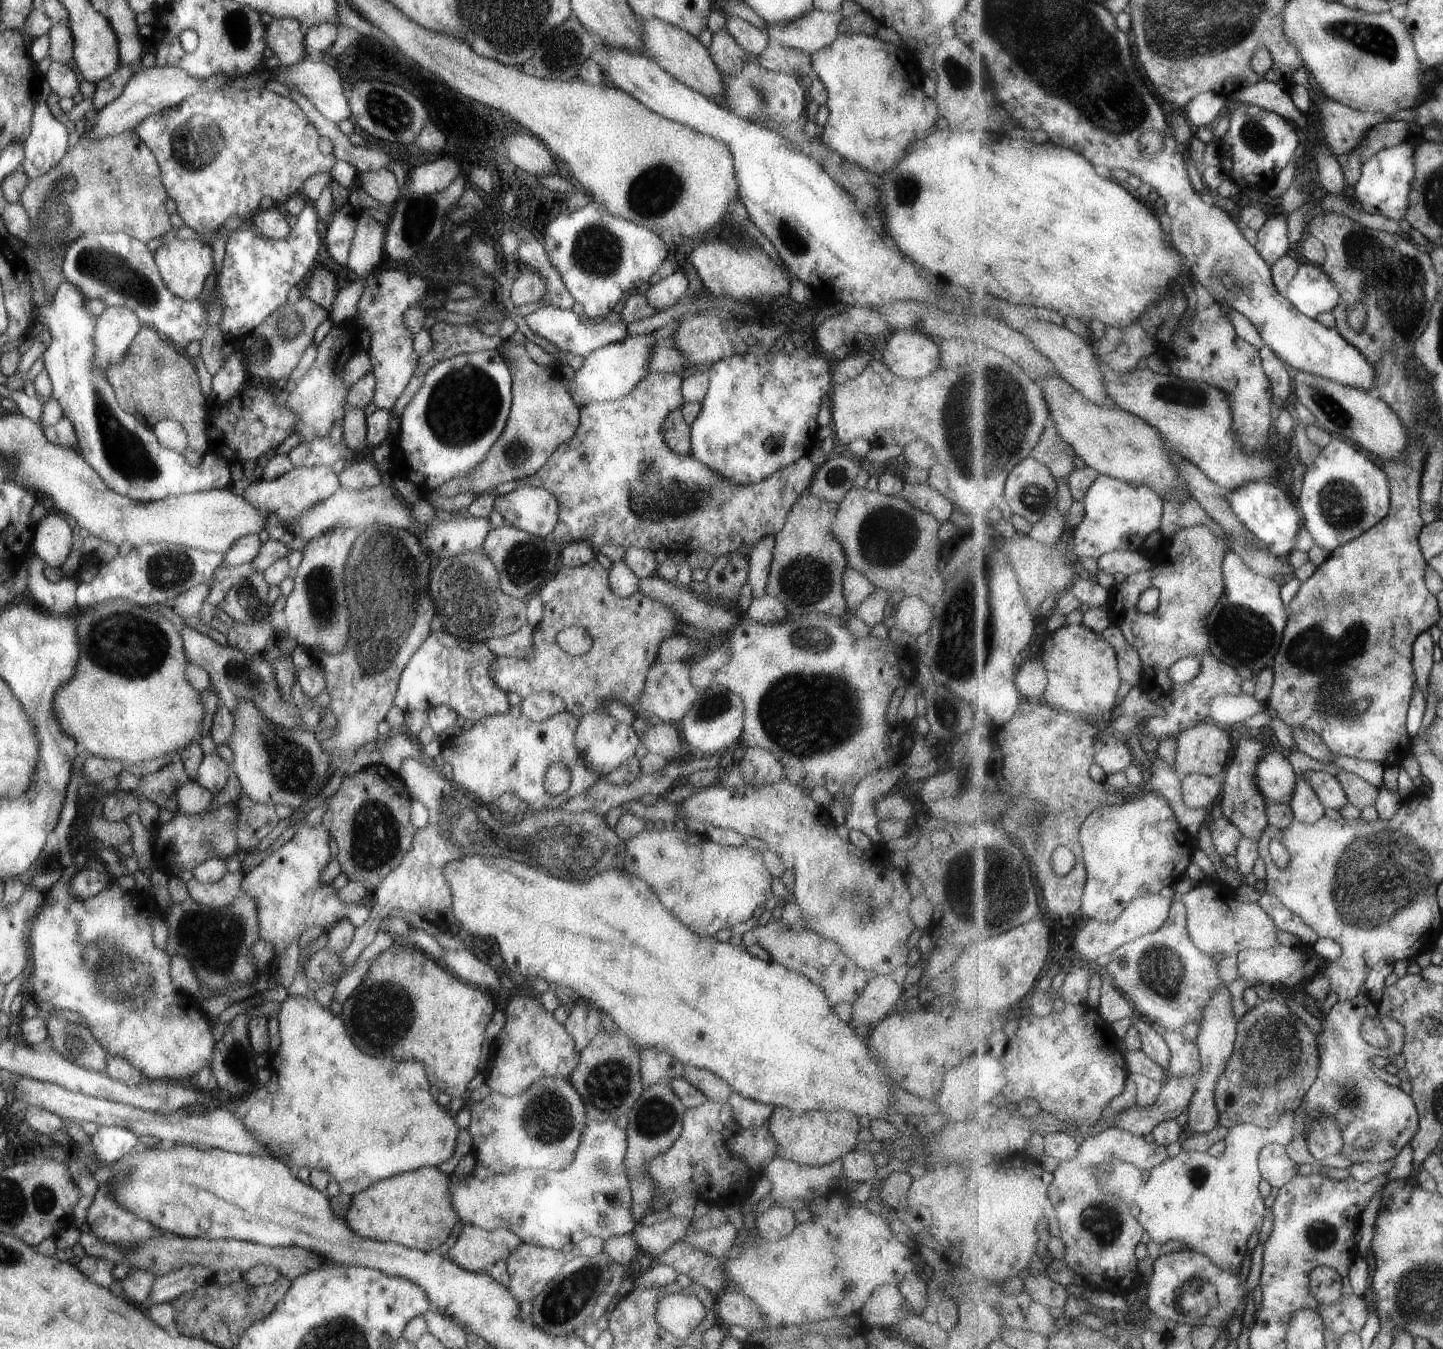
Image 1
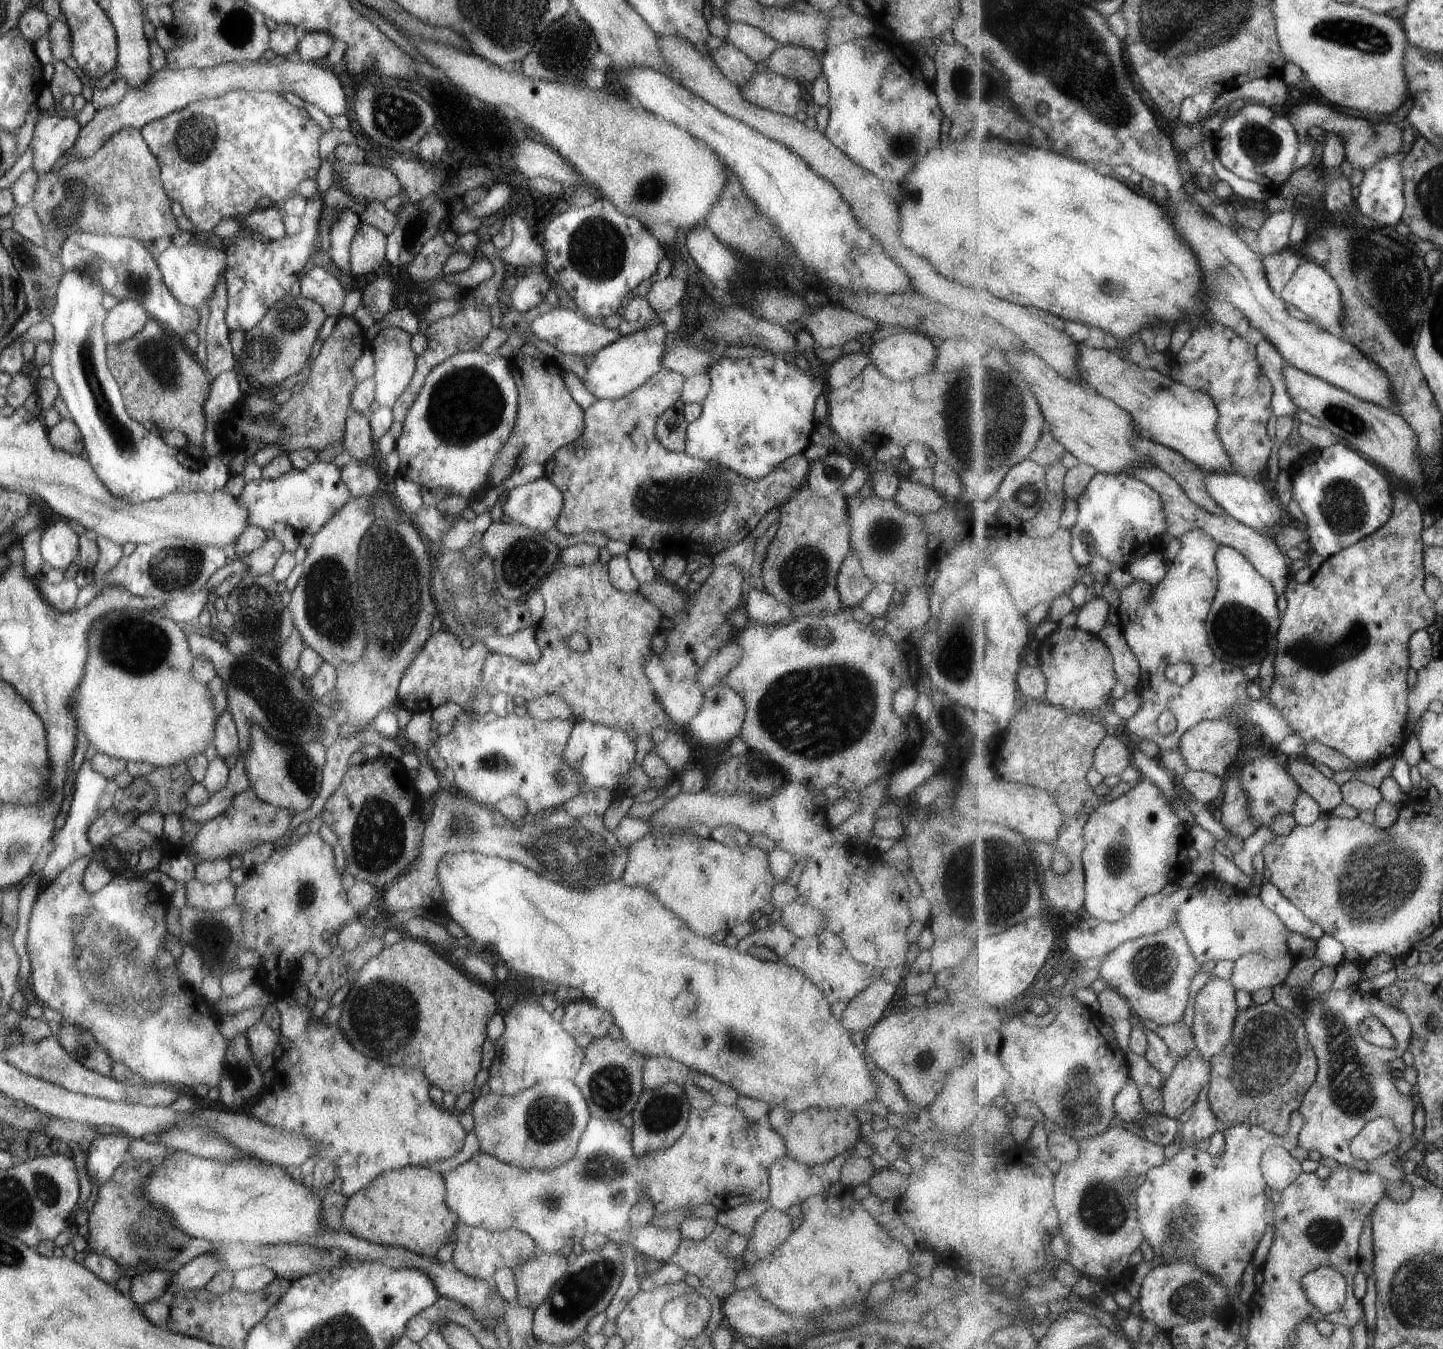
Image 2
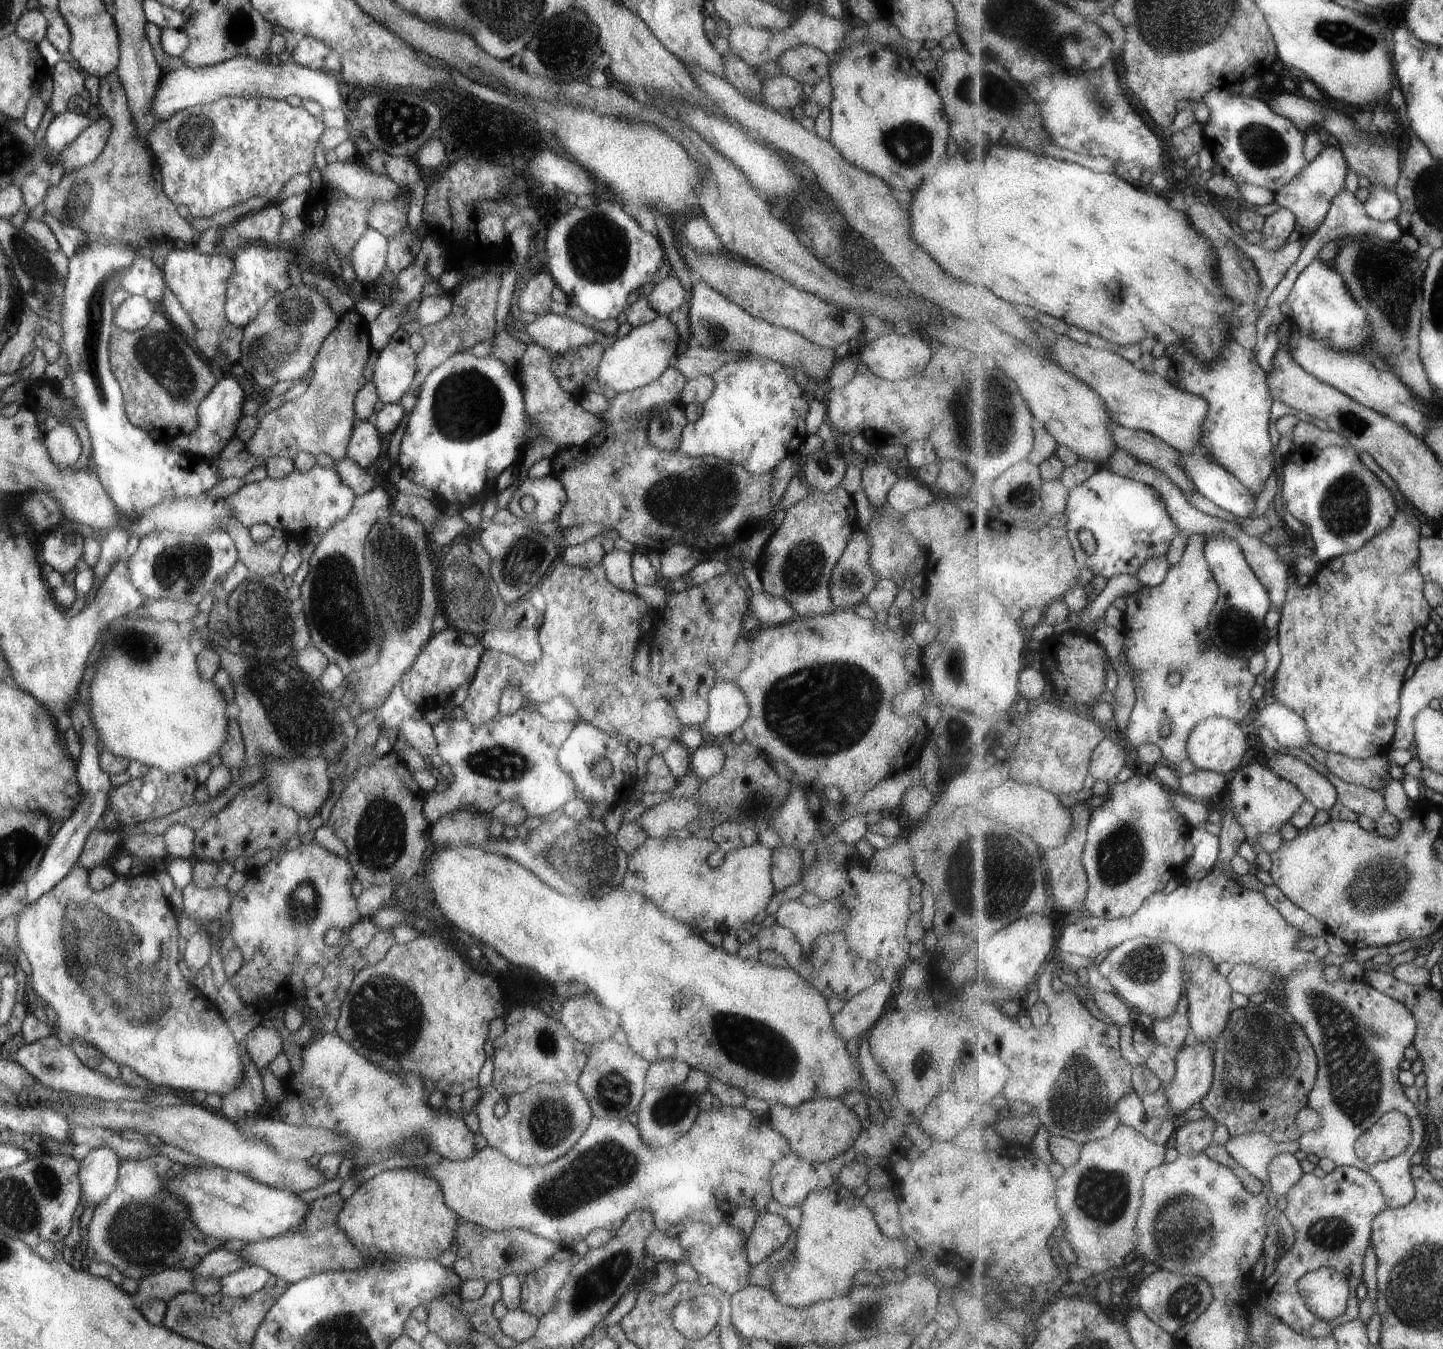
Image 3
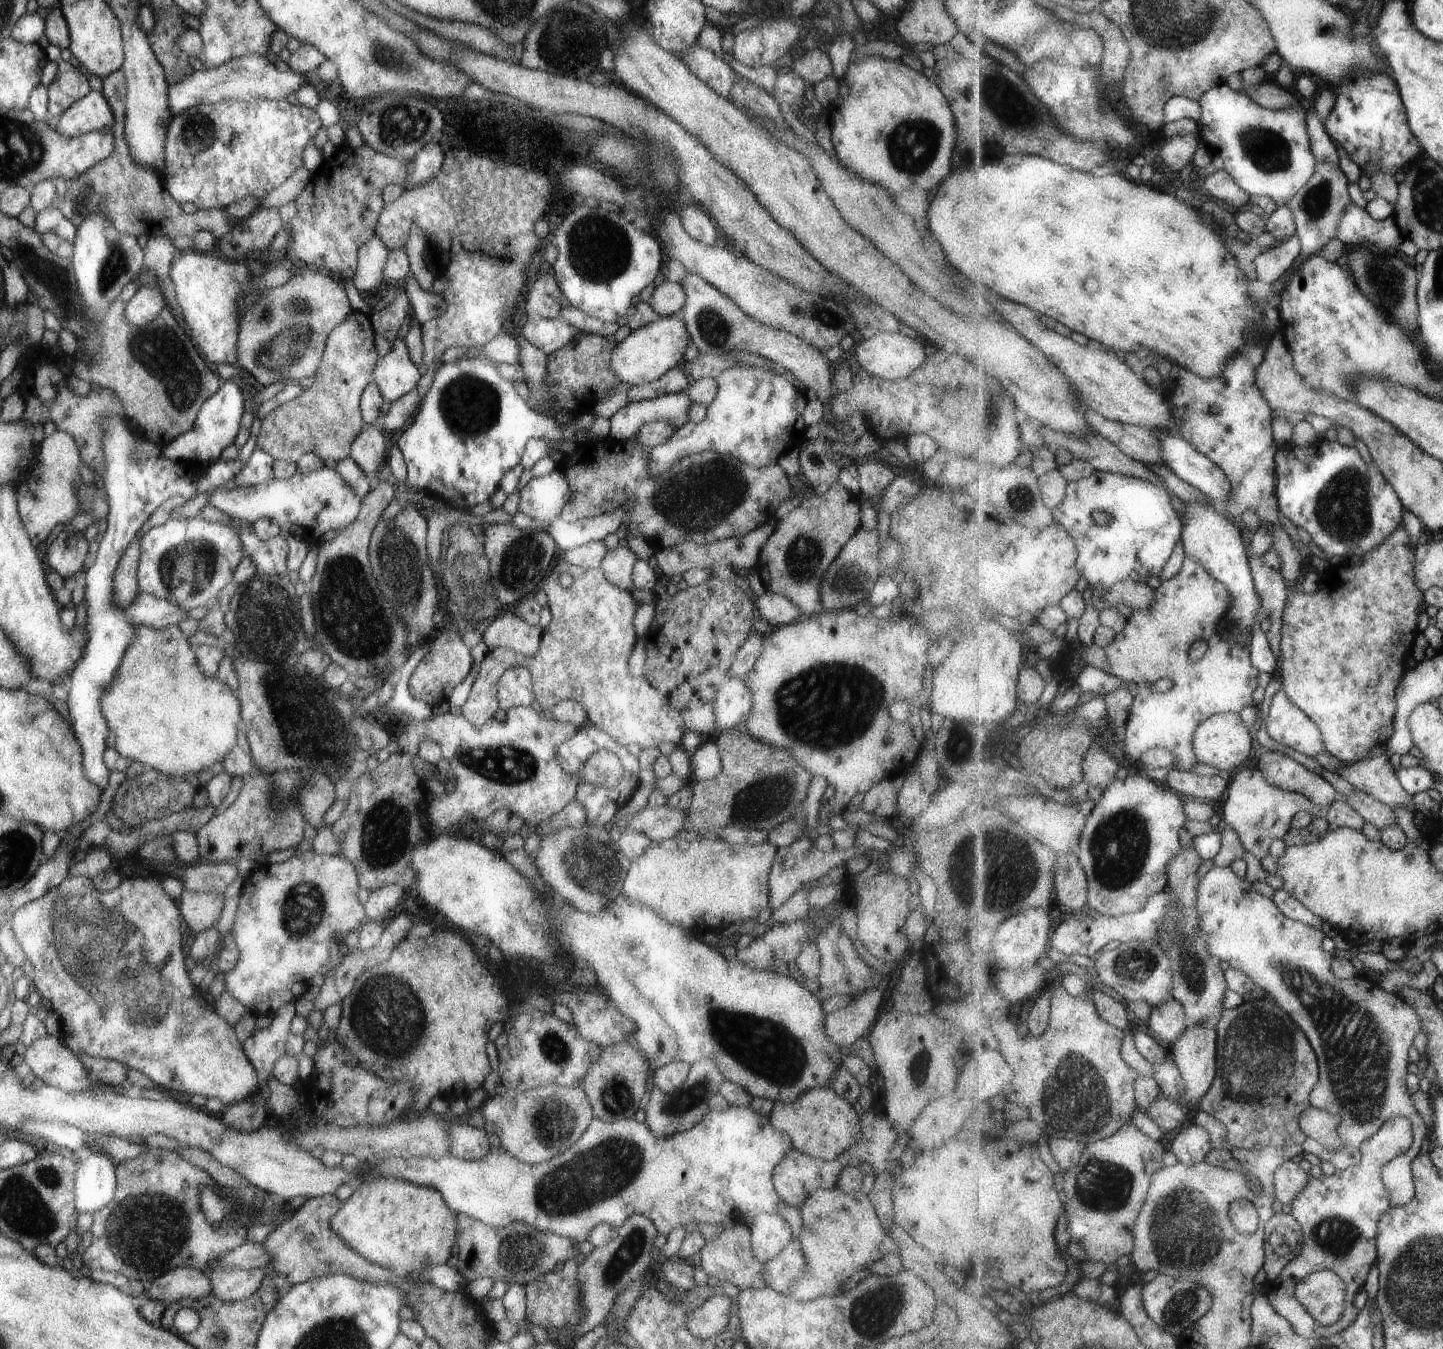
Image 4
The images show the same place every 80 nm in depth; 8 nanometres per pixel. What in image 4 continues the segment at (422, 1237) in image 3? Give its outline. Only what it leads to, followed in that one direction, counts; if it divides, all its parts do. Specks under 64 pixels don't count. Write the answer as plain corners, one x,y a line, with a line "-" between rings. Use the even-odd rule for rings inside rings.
379,1176
375,1178
373,1182
368,1184
356,1186
356,1190
342,1202
339,1210
335,1212
335,1215
329,1220
329,1228
345,1242
346,1246
349,1246
351,1250
355,1250
359,1256
365,1258
368,1262
375,1264
379,1267
386,1267
392,1272
395,1272
398,1276
404,1276
409,1274
409,1272
417,1272
421,1270
423,1266
427,1264
433,1265
445,1265
449,1256
451,1256
451,1246
455,1244
455,1230
456,1230
456,1215
447,1209
447,1206
443,1203
442,1197
437,1190
433,1190
431,1186
420,1186
419,1184
413,1184
413,1182
407,1182
407,1180
401,1180
401,1178
391,1178
391,1176

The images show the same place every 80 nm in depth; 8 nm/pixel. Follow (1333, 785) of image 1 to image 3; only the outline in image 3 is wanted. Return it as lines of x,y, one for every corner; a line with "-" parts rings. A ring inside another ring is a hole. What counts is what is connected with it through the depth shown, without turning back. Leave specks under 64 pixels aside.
1275,753
1266,763
1277,776
1297,785
1318,810
1330,811
1338,803
1338,790
1335,790
1335,786
1299,758

